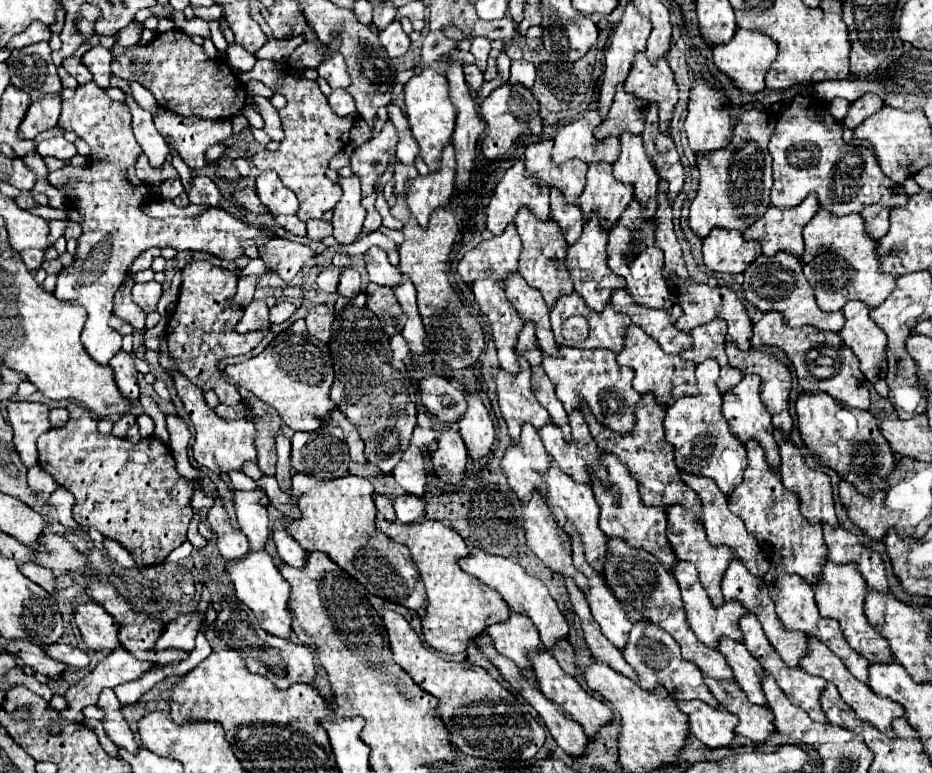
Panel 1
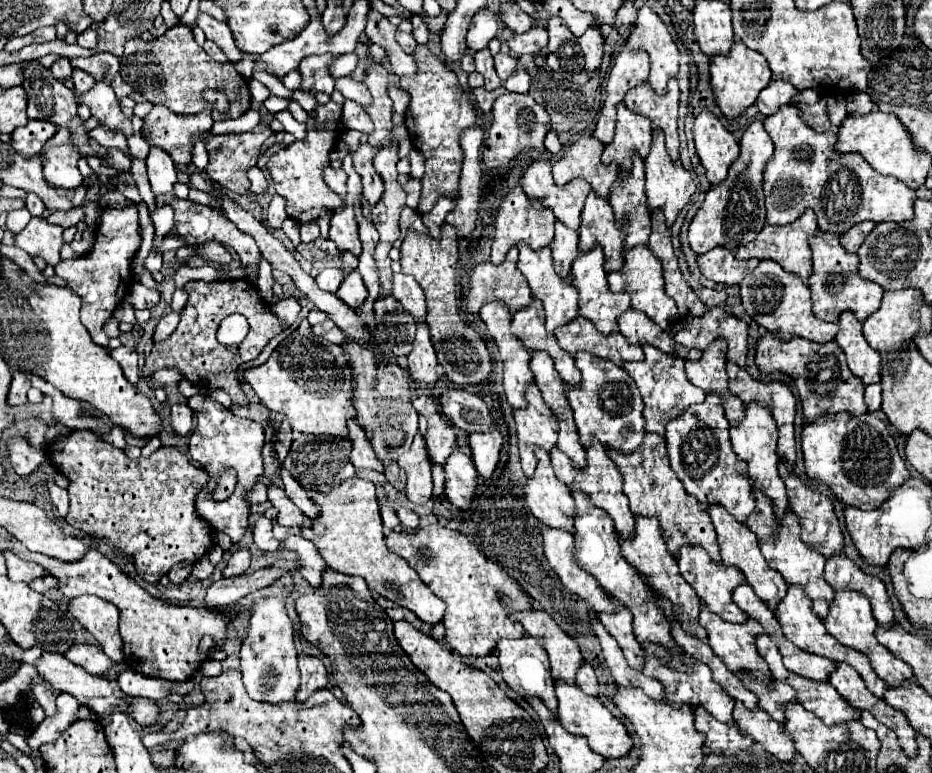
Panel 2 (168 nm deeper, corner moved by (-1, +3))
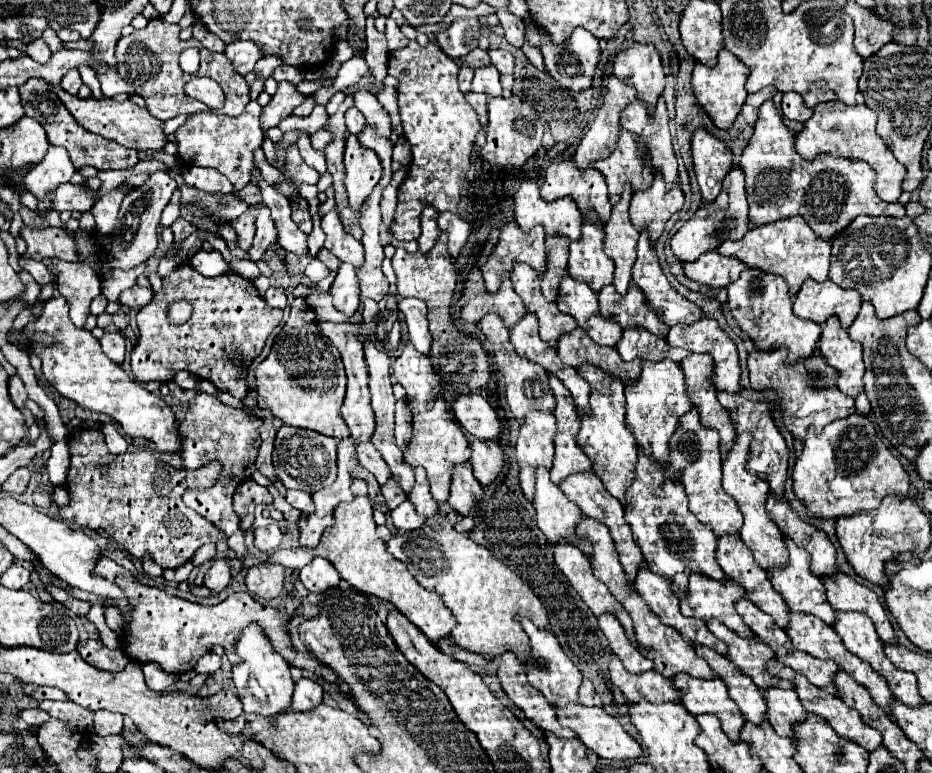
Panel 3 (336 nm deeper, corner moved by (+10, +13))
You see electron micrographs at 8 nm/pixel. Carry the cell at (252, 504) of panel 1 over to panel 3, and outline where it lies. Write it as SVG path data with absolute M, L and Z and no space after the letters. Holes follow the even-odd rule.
M272 524L270 528L256 528L254 530L254 546L268 554L268 552L274 552L282 542L282 536L280 536L280 528L276 524Z

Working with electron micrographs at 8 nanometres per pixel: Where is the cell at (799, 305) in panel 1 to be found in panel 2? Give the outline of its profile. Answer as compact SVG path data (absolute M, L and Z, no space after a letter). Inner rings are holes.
M759 262L759 266L753 270L753 274L747 274L743 278L741 286L741 300L745 312L763 328L777 332L779 338L791 338L801 336L813 342L829 342L837 334L837 322L825 322L819 320L815 314L811 314L811 294L809 288L797 274L789 274L777 262Z

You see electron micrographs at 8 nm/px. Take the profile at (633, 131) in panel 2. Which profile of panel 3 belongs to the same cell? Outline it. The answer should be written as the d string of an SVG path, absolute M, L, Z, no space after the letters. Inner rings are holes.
M620 128L620 138L616 144L616 150L610 158L594 162L594 168L606 178L610 204L614 206L622 194L624 184L630 182L632 190L646 190L652 184L652 168L644 166L642 156L638 154L640 146L636 142L636 136Z

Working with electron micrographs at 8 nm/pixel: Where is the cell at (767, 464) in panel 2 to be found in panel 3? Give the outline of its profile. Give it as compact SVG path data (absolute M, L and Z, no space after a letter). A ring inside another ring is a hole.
M740 434L726 458L726 462L722 464L722 488L736 500L740 512L744 514L744 526L740 530L740 540L746 544L746 548L752 552L756 564L762 570L770 570L770 568L778 568L776 564L784 564L786 566L786 544L782 540L782 534L778 532L776 524L768 518L766 514L766 496L768 496L768 484L766 480L760 480L756 474L746 472L746 460L748 460L748 448L750 448L750 434Z

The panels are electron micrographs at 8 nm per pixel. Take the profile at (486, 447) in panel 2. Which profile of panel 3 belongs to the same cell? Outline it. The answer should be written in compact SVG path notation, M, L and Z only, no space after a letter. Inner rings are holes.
M472 440L470 448L472 448L470 466L476 480L482 486L490 486L500 476L506 462L502 448L496 442L482 442L482 440Z

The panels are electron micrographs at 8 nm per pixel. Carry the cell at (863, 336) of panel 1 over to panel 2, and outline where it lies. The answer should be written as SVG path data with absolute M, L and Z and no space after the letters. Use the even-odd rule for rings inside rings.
M845 310L839 316L839 332L835 336L835 342L841 346L841 350L847 356L849 370L863 380L863 384L873 384L881 380L881 354L873 350L863 336L863 324L857 322L855 314Z

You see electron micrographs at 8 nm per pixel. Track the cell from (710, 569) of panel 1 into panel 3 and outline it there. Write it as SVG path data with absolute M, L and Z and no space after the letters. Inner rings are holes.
M692 574L686 600L680 600L680 608L684 616L690 616L692 612L692 616L698 620L718 620L726 624L730 630L738 632L738 636L754 636L734 608L734 604L744 596L744 588L740 588L734 580L718 582L702 574Z

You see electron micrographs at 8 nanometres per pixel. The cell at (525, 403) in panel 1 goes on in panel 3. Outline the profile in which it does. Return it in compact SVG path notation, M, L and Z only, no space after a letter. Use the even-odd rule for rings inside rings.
M528 412L526 422L520 426L516 456L520 466L520 484L528 502L534 500L534 472L544 466L552 468L554 462L554 432L556 420L548 412Z

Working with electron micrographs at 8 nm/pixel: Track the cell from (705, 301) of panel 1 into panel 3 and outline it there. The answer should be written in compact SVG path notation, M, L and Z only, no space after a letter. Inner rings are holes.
M702 318L696 324L690 326L672 326L670 334L666 336L666 342L670 346L678 346L678 348L686 348L690 352L706 352L714 358L714 370L712 370L712 384L716 390L724 390L724 392L740 392L740 364L738 364L738 352L734 342L728 338L728 334L724 330L720 330L716 320L710 318Z

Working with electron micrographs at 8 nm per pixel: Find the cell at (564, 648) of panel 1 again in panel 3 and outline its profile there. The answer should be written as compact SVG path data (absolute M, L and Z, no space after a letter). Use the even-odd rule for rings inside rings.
M582 680L582 686L580 686L580 702L586 704L586 706L602 706L602 700L600 696L596 694L594 686L590 680Z

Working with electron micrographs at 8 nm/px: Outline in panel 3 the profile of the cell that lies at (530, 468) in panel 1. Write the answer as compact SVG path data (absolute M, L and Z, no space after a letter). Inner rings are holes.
M538 468L536 472L536 522L538 528L548 536L552 544L558 544L558 540L572 542L570 538L576 536L576 526L582 520L580 508L570 502L564 492L552 484L550 474L544 468Z

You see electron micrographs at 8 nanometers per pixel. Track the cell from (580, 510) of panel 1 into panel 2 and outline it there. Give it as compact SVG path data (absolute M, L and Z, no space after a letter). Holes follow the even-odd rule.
M571 490L573 500L575 500L575 560L577 564L587 570L589 574L593 574L597 578L597 582L611 594L615 596L621 604L625 604L631 614L633 614L633 632L635 638L639 640L639 644L645 642L657 642L667 646L673 652L673 660L669 662L669 666L673 666L675 670L685 670L685 664L679 658L679 646L673 642L671 638L671 626L667 622L667 618L663 616L663 612L655 606L655 602L651 600L651 592L645 588L643 580L639 578L639 572L629 566L629 562L625 562L619 542L617 542L617 534L615 534L615 526L613 520L609 518L609 514L605 514L605 510L599 510L597 506L591 506L589 496Z

